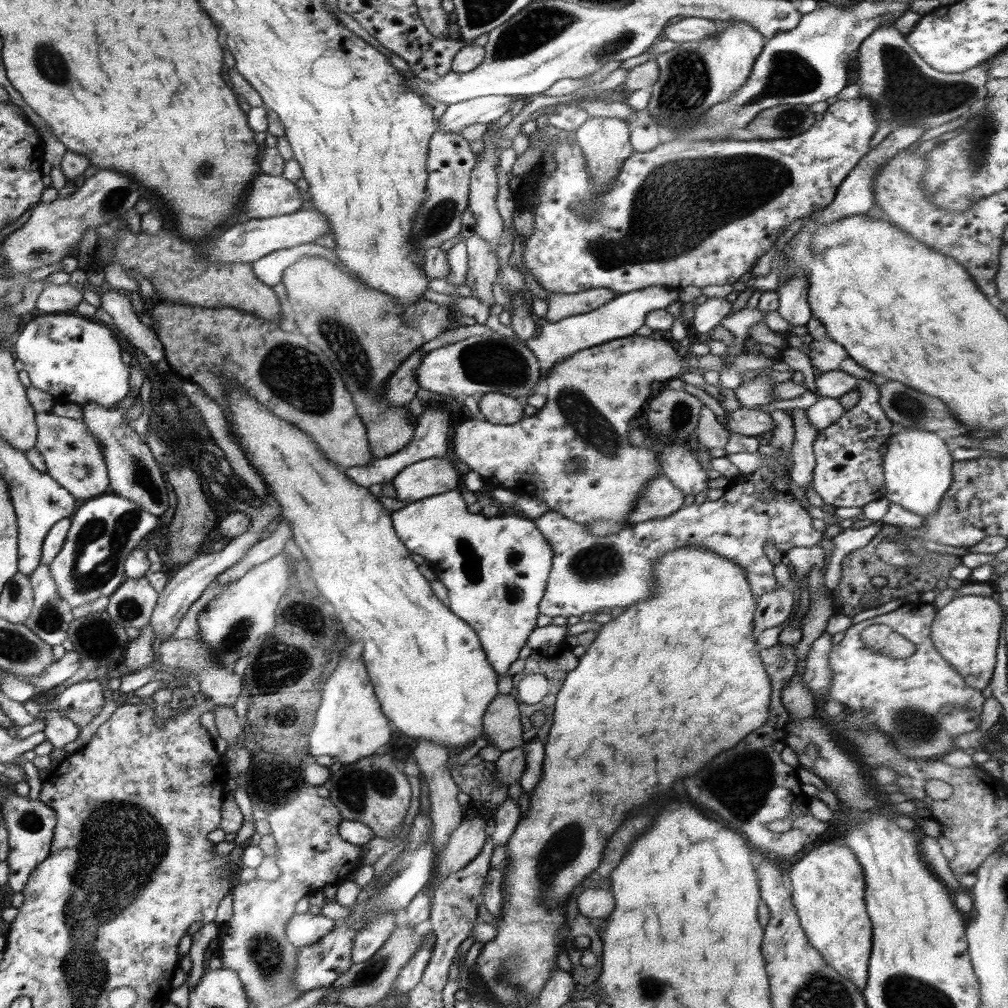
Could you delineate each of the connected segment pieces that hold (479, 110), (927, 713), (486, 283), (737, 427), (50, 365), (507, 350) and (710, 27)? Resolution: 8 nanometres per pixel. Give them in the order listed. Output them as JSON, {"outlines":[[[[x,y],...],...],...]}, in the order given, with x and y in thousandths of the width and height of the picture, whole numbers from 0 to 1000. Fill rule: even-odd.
{"outlines":[[[[476,95],[467,97],[458,101],[453,101],[442,106],[438,115],[433,119],[434,129],[440,132],[454,132],[461,125],[467,123],[485,123],[491,119],[494,119],[498,114],[503,111],[503,107],[506,106],[514,95]]],[[[899,597],[886,606],[846,619],[837,626],[837,633],[822,647],[823,664],[826,670],[821,692],[831,694],[836,698],[837,703],[842,704],[840,717],[852,725],[860,723],[863,719],[875,724],[877,728],[885,732],[886,739],[896,749],[911,754],[933,752],[950,742],[946,737],[949,730],[968,723],[972,724],[970,718],[974,699],[978,694],[973,686],[960,681],[954,670],[946,665],[929,645],[924,634],[924,619],[927,617],[929,608],[926,598]],[[863,619],[883,621],[887,627],[891,627],[909,641],[907,649],[897,654],[885,654],[885,652],[876,652],[859,643],[853,635],[853,627]]],[[[472,231],[461,236],[461,241],[464,255],[461,283],[466,284],[470,296],[487,302],[488,284],[495,270],[494,254],[487,244]]],[[[734,405],[728,409],[722,409],[720,413],[720,427],[738,433],[758,432],[765,428],[768,429],[768,416],[764,411],[756,409],[755,406]]],[[[35,311],[11,346],[15,355],[24,360],[24,366],[31,377],[30,383],[48,389],[55,400],[83,403],[91,399],[101,404],[111,404],[125,397],[129,391],[130,365],[121,359],[117,331],[113,326],[92,315],[82,314],[76,311]]],[[[492,329],[470,332],[424,349],[414,365],[415,385],[428,389],[431,396],[453,391],[474,395],[484,389],[496,389],[520,398],[533,388],[535,375],[533,353],[511,334]]],[[[678,17],[671,23],[658,29],[661,40],[675,44],[696,41],[705,34],[713,34],[707,20],[692,17]]]]}

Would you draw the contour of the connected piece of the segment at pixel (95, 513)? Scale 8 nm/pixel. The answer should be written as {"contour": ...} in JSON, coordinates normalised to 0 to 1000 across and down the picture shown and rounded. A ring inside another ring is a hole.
{"contour":[[[109,487],[88,495],[70,512],[70,522],[62,546],[49,560],[50,569],[57,577],[59,590],[71,603],[84,600],[99,591],[109,591],[125,574],[124,556],[130,548],[142,540],[145,531],[157,521],[158,513],[145,508],[140,502]]]}

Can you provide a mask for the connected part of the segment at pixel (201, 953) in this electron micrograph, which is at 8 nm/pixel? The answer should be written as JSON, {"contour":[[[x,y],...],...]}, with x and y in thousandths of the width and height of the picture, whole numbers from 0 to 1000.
{"contour":[[[212,914],[198,921],[191,931],[188,945],[186,946],[190,952],[190,960],[188,965],[187,981],[190,983],[203,965],[204,952],[207,941],[213,940],[216,932],[216,918]]]}

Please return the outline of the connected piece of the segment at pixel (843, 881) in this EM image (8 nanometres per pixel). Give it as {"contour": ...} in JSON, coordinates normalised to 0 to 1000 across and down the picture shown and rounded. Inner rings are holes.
{"contour":[[[813,835],[806,839],[804,844],[800,846],[795,852],[792,852],[790,856],[785,859],[782,869],[786,875],[786,891],[787,897],[790,901],[792,911],[795,917],[796,923],[798,923],[799,929],[802,931],[803,937],[815,947],[815,950],[827,961],[831,966],[834,966],[837,970],[845,973],[847,978],[850,978],[854,983],[859,978],[861,968],[862,950],[865,941],[865,916],[863,910],[859,905],[859,897],[857,897],[857,867],[855,867],[855,861],[851,855],[850,849],[846,843],[843,843],[837,836],[834,835]]]}

